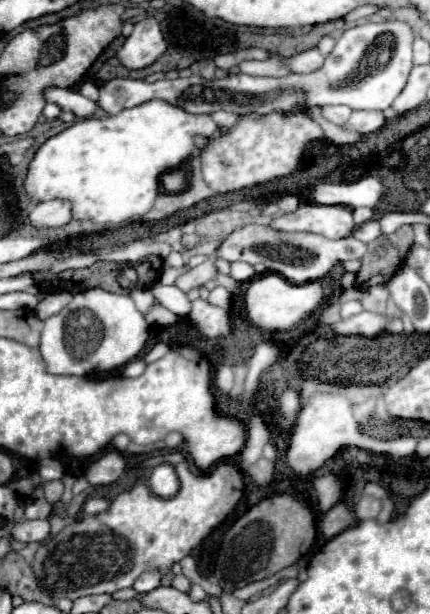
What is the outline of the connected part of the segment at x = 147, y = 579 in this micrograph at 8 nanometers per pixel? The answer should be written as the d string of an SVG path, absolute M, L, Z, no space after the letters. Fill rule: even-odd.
M154 569L154 571L146 571L146 573L142 573L136 581L134 581L134 589L138 591L138 593L150 593L152 589L156 589L156 587L160 587L162 585L162 571L160 569Z

